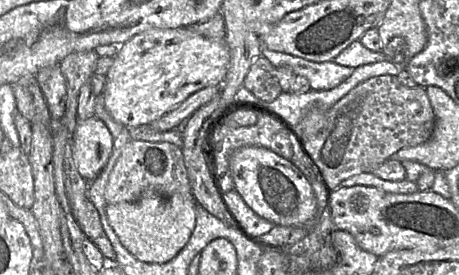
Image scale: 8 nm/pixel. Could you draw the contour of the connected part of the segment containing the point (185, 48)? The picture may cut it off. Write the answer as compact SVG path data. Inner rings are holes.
M190 27L150 29L122 44L114 63L106 74L103 90L105 107L117 122L137 128L150 125L176 107L190 95L210 85L222 85L230 63L230 51L225 40L206 38Z

